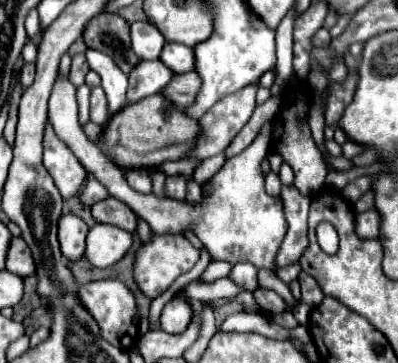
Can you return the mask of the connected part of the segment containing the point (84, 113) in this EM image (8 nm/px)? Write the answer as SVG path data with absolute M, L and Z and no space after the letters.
M82 85L82 87L76 91L76 97L78 97L78 105L80 105L80 123L86 123L86 121L88 121L88 99L90 99L90 87L88 87L88 85Z

